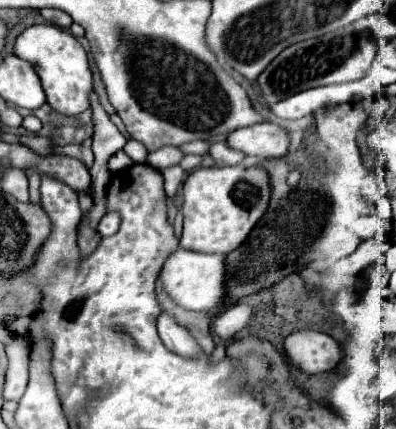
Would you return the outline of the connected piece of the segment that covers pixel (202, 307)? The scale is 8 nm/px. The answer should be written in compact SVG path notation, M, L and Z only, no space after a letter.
M176 249L164 263L160 271L164 289L172 299L184 309L206 311L208 299L222 299L226 303L226 255L222 253L196 253L188 249Z

